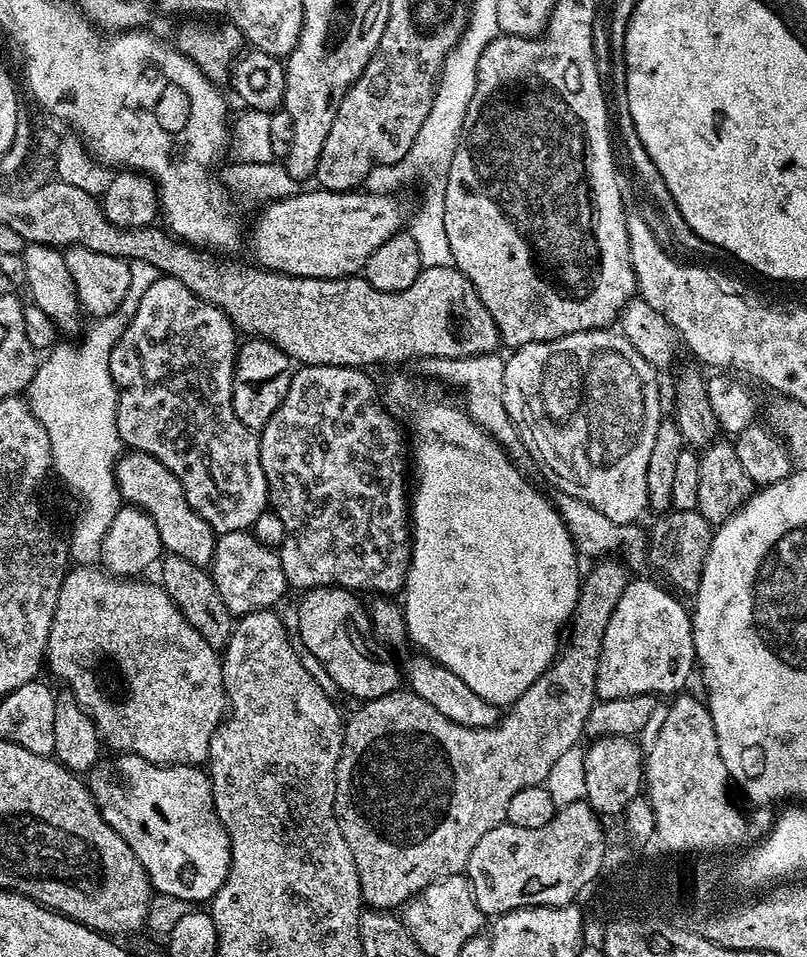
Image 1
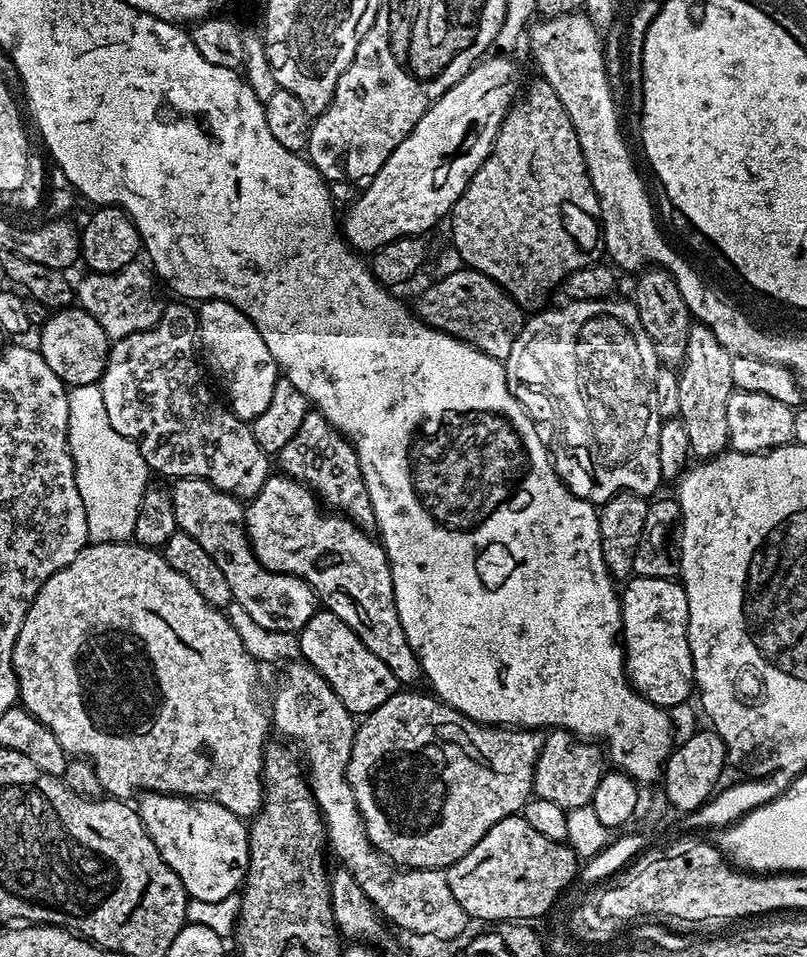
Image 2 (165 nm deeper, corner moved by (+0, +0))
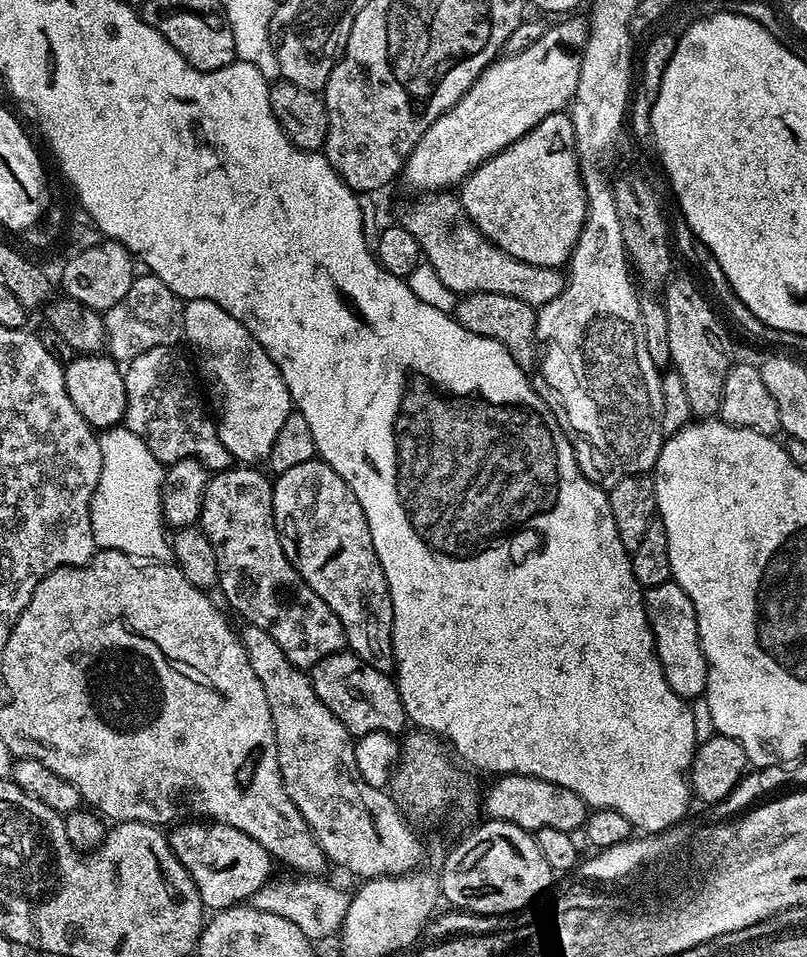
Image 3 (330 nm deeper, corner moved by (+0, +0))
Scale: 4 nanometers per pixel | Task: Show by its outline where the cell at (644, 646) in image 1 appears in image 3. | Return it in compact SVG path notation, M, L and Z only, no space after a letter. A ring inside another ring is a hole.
M675 582L647 589L644 609L656 639L660 665L672 689L689 702L695 701L695 696L703 697L708 686L708 663L700 645L694 602L690 602L686 590L682 590L682 586Z

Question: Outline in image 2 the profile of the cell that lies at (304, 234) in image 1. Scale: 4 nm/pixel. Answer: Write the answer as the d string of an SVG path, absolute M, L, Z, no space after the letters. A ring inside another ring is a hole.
M504 54L493 57L493 60L483 59L475 68L471 68L459 82L450 86L450 90L446 90L446 94L442 94L442 98L432 103L430 110L422 114L418 126L410 130L402 146L398 146L398 150L386 158L382 170L378 170L378 174L365 187L369 188L349 206L345 216L343 213L342 235L357 252L371 254L404 236L423 237L424 232L430 231L443 216L445 219L458 198L462 198L466 186L492 152L498 130L522 88L520 68L512 58Z

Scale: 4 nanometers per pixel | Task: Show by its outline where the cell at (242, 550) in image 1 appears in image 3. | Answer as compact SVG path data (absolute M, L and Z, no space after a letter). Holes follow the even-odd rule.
M317 458L310 462L301 462L291 470L279 473L272 480L272 509L274 522L280 532L282 550L286 558L298 570L301 578L308 583L310 590L338 614L338 622L344 627L344 639L347 647L361 656L374 670L389 674L396 671L396 655L392 645L392 603L386 574L378 562L370 526L366 514L354 498L350 486L329 464Z

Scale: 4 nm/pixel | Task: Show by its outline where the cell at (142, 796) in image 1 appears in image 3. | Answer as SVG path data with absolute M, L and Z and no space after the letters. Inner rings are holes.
M184 826L173 827L171 829L173 832L169 831L167 833L168 845L174 850L178 862L182 862L184 869L194 878L194 882L200 891L200 897L204 899L205 909L231 908L234 902L247 901L262 885L268 883L269 877L273 875L273 857L265 852L261 844L256 844L254 838L241 834L236 828L227 826L212 826L216 828L180 827Z

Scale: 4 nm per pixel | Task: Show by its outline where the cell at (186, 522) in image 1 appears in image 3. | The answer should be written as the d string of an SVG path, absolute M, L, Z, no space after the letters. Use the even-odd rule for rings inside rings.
M233 466L224 472L209 475L202 498L198 527L210 538L220 567L218 592L228 599L236 612L241 612L247 623L258 626L282 646L288 661L296 668L310 670L322 658L341 651L345 647L344 627L338 622L338 614L310 590L310 586L298 574L298 570L286 558L282 550L280 532L274 522L272 509L272 480L264 477L256 466Z

